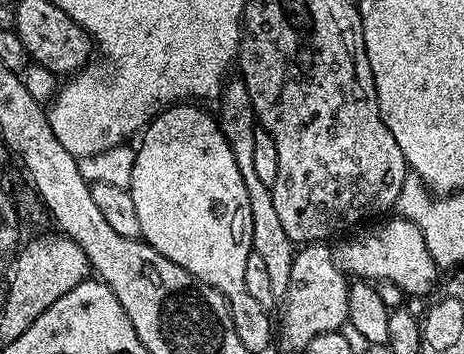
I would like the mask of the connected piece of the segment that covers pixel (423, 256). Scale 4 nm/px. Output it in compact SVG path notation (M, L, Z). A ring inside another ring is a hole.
M401 216L376 226L372 234L350 238L335 249L335 262L344 274L370 282L386 281L396 284L405 295L424 294L440 274L434 257L428 252L423 234L411 221Z

